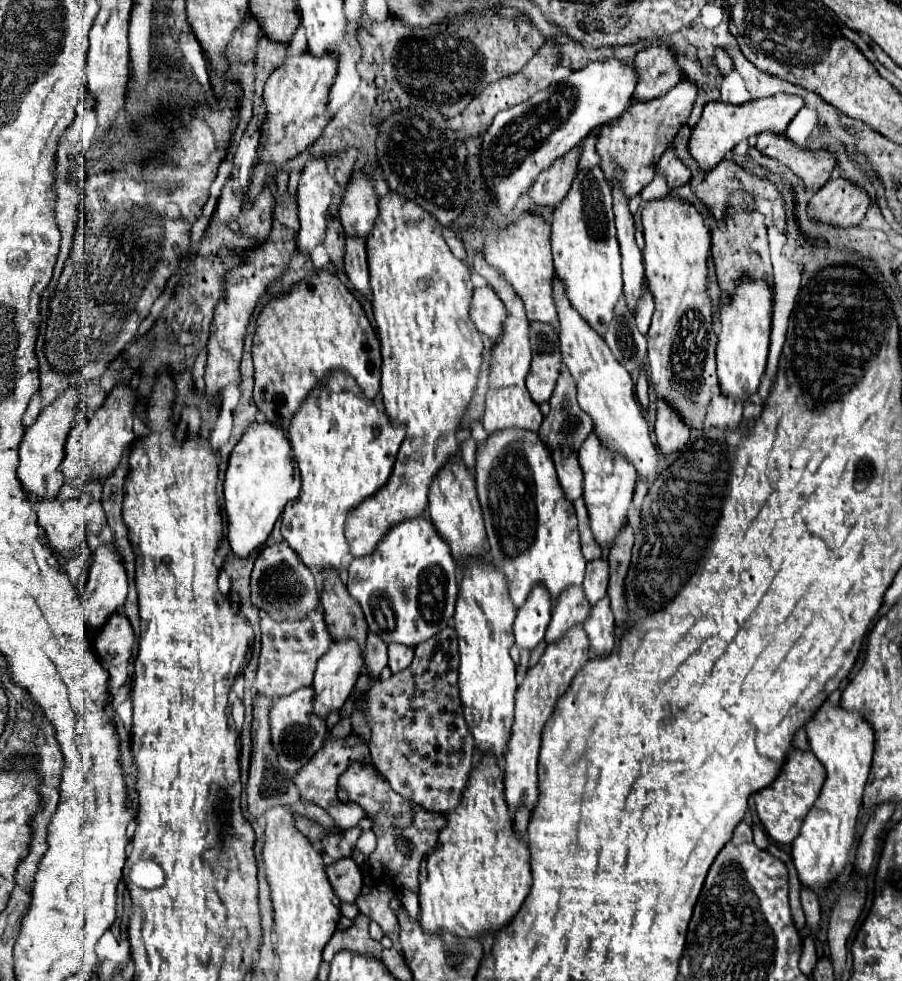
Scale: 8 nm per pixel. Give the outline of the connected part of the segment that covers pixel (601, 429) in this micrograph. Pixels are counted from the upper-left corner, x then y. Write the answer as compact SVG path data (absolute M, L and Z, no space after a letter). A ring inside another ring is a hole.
M557 273L553 275L553 299L559 315L559 339L561 339L563 365L569 367L573 379L577 381L579 407L591 415L593 429L599 435L599 439L615 453L625 455L635 465L641 479L651 481L659 457L649 439L649 429L641 413L641 407L633 399L633 381L629 371L625 371L625 367L621 367L621 363L613 359L613 353L609 351L603 337L597 335L597 331L591 331L589 323L585 323L585 319L581 319L581 315L577 315L573 307L569 307L569 301L565 299L565 287L557 283Z

